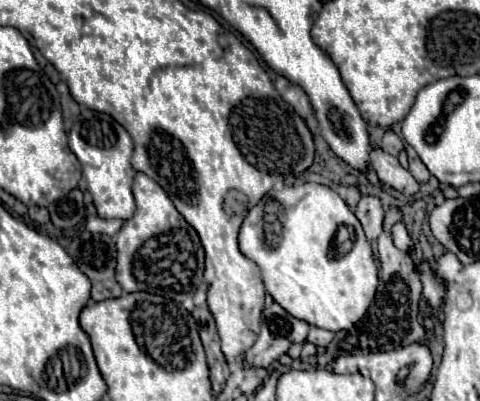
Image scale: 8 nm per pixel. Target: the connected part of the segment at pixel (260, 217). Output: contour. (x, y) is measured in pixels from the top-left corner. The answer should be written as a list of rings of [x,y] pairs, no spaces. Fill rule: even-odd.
[[[308,181],[268,191],[242,221],[238,245],[260,267],[264,287],[274,301],[310,325],[328,331],[348,329],[374,301],[378,267],[370,243],[346,201],[326,185]],[[340,225],[354,229],[354,239],[348,239],[350,245],[342,239],[342,255],[336,255],[334,239]]]

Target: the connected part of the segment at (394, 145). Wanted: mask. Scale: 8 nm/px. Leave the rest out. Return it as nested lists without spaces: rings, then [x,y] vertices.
[[[386,131],[382,137],[382,149],[390,155],[398,155],[404,149],[404,141],[394,131]]]

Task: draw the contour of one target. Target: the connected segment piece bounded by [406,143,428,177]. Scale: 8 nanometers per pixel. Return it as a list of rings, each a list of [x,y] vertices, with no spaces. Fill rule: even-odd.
[[[406,143],[406,153],[408,153],[408,163],[410,163],[410,173],[416,177],[422,177],[424,173],[428,173],[428,169],[426,169],[426,165],[420,161],[420,157],[416,155],[416,151]]]

